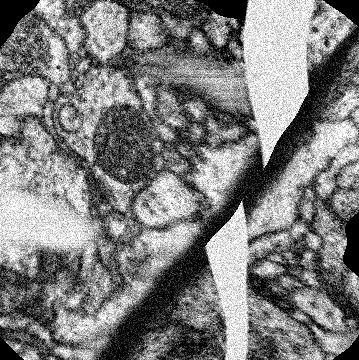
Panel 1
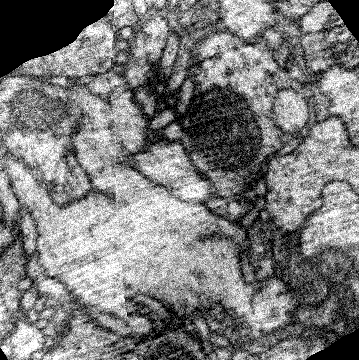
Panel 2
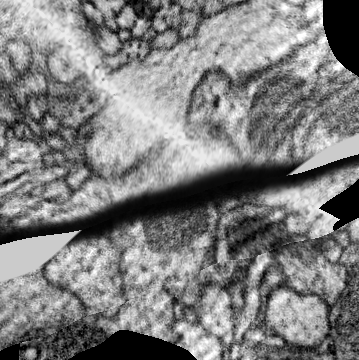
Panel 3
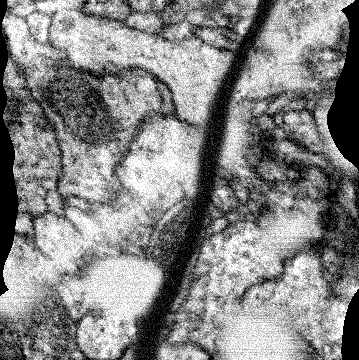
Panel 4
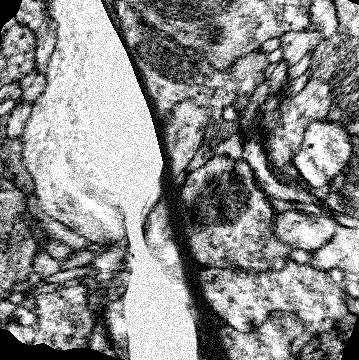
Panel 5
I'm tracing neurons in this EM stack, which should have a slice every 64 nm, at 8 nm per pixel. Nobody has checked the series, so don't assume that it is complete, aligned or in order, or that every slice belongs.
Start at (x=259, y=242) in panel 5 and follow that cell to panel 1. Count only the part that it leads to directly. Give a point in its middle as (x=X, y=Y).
(x=109, y=134)

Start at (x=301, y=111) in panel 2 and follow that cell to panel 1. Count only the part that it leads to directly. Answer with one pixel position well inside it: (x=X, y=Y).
(x=69, y=118)

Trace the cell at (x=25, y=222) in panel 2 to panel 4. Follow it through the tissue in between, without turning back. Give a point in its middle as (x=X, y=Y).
(x=176, y=32)

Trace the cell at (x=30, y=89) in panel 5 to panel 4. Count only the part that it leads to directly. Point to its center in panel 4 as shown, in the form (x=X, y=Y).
(x=150, y=23)

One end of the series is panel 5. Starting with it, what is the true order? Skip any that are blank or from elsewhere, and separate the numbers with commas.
5, 3, 4, 1, 2

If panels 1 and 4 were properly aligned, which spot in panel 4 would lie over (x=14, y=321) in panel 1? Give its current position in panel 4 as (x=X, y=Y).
(x=355, y=236)

